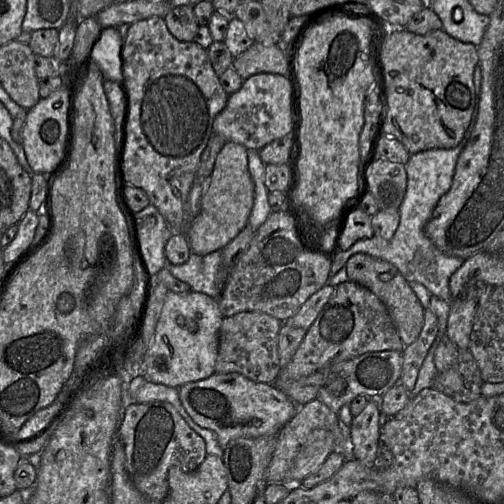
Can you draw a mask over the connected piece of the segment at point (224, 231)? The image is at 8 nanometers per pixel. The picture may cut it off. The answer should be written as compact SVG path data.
M227 141L216 157L211 175L206 179L200 211L186 233L192 253L207 255L222 250L245 228L254 204L254 189L248 170L247 149Z

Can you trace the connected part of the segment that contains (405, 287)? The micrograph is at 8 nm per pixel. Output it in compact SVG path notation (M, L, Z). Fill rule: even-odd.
M365 253L352 255L345 264L345 269L348 280L372 291L386 306L403 344L412 344L422 330L425 309L399 270L389 262Z

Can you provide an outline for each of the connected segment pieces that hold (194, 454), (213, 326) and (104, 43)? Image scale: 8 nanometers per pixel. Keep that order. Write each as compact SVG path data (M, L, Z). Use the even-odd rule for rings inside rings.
M164 401L125 406L117 439L124 446L125 469L130 481L138 491L154 501L162 501L169 491L167 475L170 467L190 472L207 456L203 438L189 427L171 403Z
M169 291L156 324L152 346L147 352L144 375L146 380L179 388L214 374L223 319L218 299L193 291Z
M103 28L90 54L93 64L101 70L104 78L110 81L110 88L116 85L119 89L126 85L122 71L122 45L122 35L117 28Z

